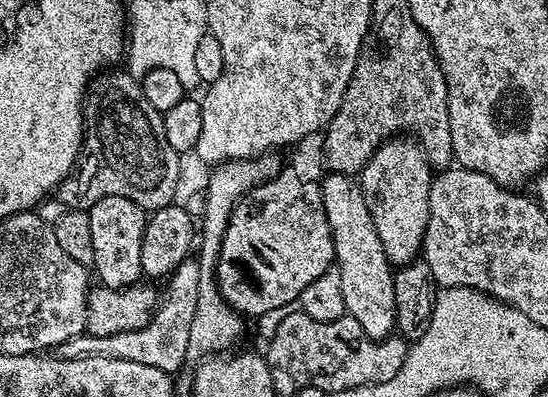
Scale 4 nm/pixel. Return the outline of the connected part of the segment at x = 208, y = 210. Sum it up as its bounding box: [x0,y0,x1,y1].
[188,154,281,362]

